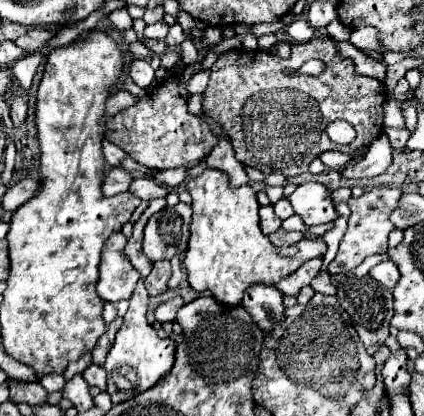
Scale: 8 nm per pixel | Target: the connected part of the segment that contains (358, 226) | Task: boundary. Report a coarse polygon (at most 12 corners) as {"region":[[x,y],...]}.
{"region":[[373,187],[349,197],[347,231],[327,268],[355,269],[387,253],[401,189]]}

